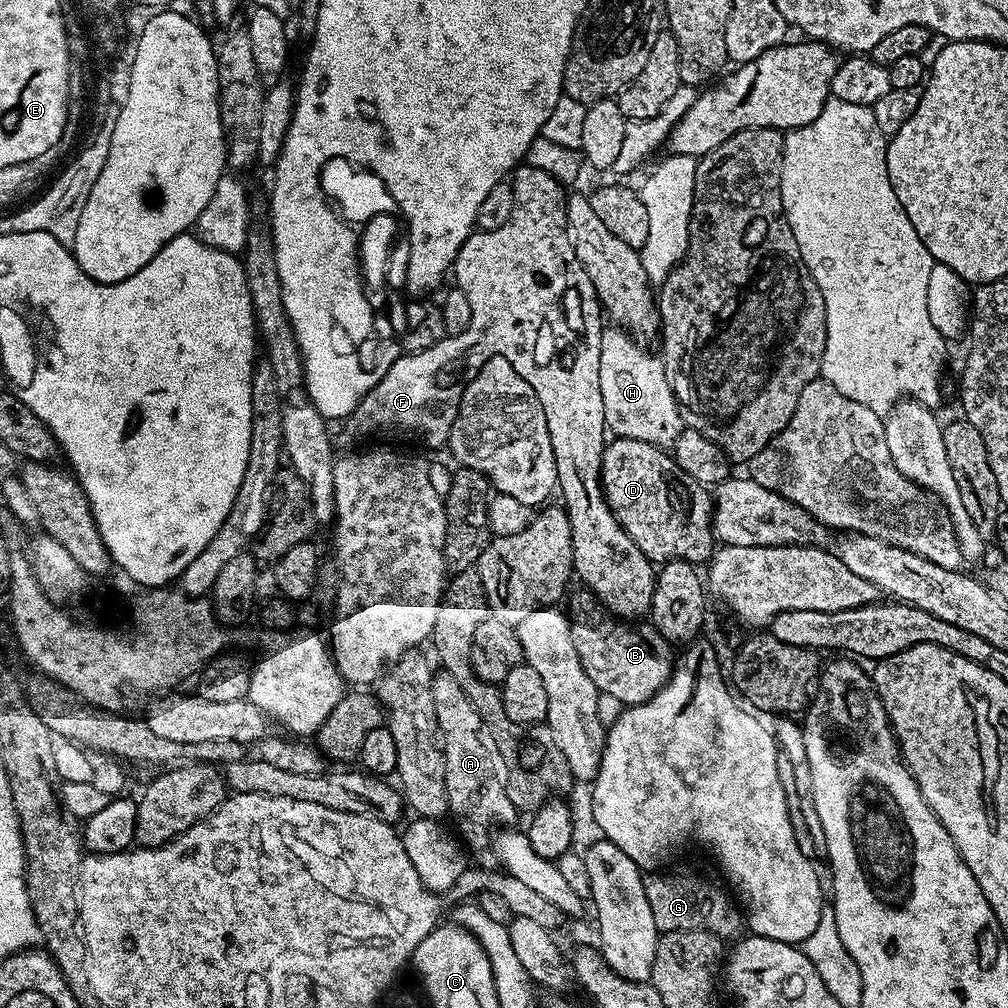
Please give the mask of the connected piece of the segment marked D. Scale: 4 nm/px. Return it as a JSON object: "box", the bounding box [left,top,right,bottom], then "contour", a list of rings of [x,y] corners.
{"box":[600,438,713,566],"contour":[[[612,438],[605,443],[600,463],[600,486],[616,521],[653,562],[689,560],[700,566],[711,560],[713,497],[705,485],[686,474],[659,444],[634,438]]]}

